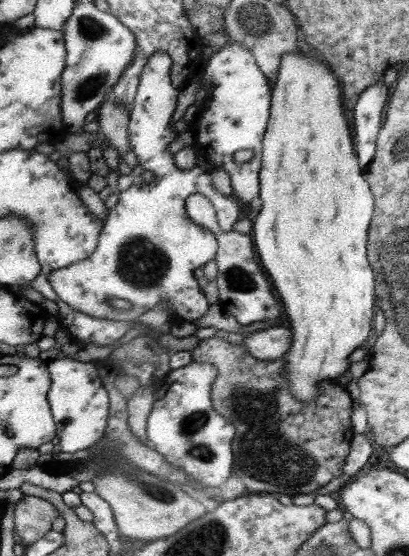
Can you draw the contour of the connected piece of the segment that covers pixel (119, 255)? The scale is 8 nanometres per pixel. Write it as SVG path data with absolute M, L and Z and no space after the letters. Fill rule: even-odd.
M155 52L151 58L148 58L147 66L140 76L135 100L128 106L130 118L128 137L130 146L133 146L131 150L135 152L138 164L143 166L148 180L137 181L136 185L131 185L127 190L120 192L115 207L108 211L97 248L91 256L48 274L48 284L52 286L58 300L85 315L117 321L137 320L141 314L155 309L166 300L169 302L167 307L172 319L194 323L198 318L203 318L210 307L202 288L199 287L199 282L195 279L194 272L199 266L203 267L210 260L214 260L218 242L216 235L208 228L195 224L187 216L185 201L191 194L202 194L208 198L216 210L216 219L223 232L233 231L233 224L239 220L239 204L233 194L225 196L215 190L211 184L211 176L205 174L201 168L194 167L189 172L177 169L173 155L167 152L167 144L173 140L173 130L175 130L174 124L169 123L177 108L180 93L171 84L171 64L171 58L165 52ZM107 298L121 298L127 300L132 306L125 312L119 312L113 309L107 302Z

